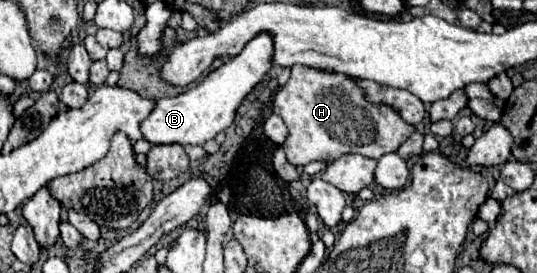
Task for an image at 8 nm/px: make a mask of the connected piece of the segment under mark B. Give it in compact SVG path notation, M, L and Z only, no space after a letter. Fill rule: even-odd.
M262 32L254 40L250 40L238 56L220 66L208 78L204 78L200 86L194 86L192 90L176 98L158 100L152 114L144 118L144 122L140 122L144 140L150 144L202 146L204 142L212 140L218 132L226 130L234 122L236 108L270 68L272 68L272 38Z

